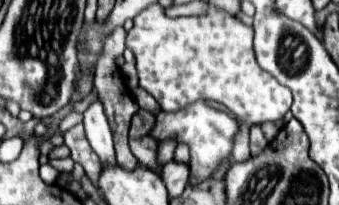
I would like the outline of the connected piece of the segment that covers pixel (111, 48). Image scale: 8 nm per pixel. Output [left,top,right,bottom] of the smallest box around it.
[94,28,138,170]

